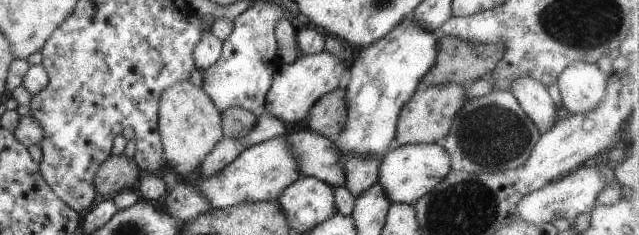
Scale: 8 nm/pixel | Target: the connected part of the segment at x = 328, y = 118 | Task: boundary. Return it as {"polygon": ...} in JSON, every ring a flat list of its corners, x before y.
{"polygon":[[338,87,323,95,310,109,310,115,307,117,308,129,324,135,333,142,344,129,346,117,348,117,346,89]]}

